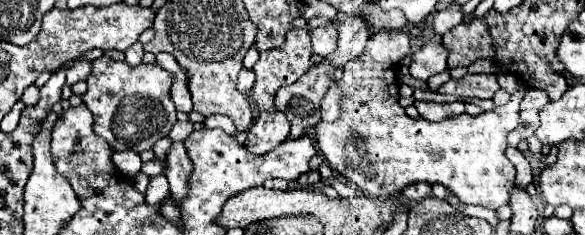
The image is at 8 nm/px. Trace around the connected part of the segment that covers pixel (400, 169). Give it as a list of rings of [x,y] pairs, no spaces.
[[[376,31],[368,39],[364,53],[344,63],[344,105],[342,115],[332,123],[316,125],[316,143],[330,167],[348,177],[356,187],[372,197],[390,197],[406,185],[426,181],[440,183],[456,193],[464,203],[498,209],[510,201],[516,169],[504,155],[506,135],[520,123],[520,101],[530,87],[518,79],[518,91],[510,101],[494,111],[456,117],[444,121],[412,119],[398,105],[398,65],[410,53],[410,37],[404,31]]]

